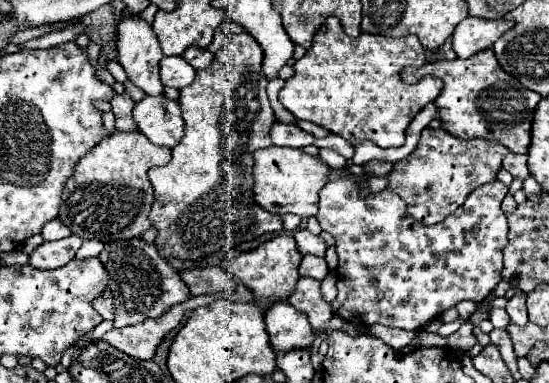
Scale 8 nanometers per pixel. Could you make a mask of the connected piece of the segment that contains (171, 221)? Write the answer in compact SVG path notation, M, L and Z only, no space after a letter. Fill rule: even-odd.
M234 34L216 54L210 68L198 70L196 80L180 90L180 108L184 116L184 136L172 148L172 160L164 168L152 168L148 172L154 186L154 206L150 210L150 222L158 228L156 246L162 258L200 260L210 252L222 248L236 248L242 242L254 240L266 232L282 230L278 214L262 210L252 200L252 152L272 146L268 136L270 126L276 122L266 96L268 78L262 72L264 52L260 44L248 34Z

